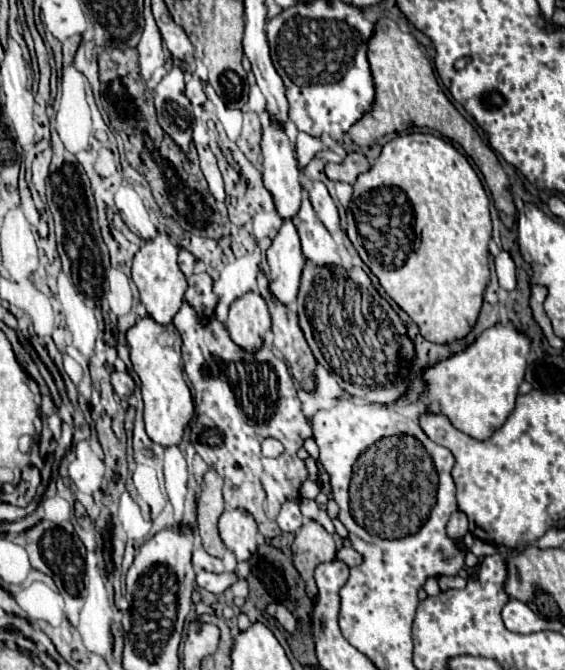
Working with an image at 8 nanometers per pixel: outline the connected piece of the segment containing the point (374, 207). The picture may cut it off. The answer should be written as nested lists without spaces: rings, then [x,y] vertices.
[[[423,132],[397,136],[383,146],[375,166],[357,178],[349,208],[363,238],[363,252],[367,254],[363,262],[397,306],[417,322],[423,338],[435,344],[463,340],[473,330],[483,304],[489,282],[487,244],[492,234],[489,198],[467,158],[441,136]]]

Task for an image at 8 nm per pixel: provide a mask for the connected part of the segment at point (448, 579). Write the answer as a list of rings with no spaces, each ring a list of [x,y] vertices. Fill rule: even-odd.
[[[439,576],[437,582],[443,592],[449,588],[465,588],[465,584],[467,584],[465,578],[461,578],[461,576]]]

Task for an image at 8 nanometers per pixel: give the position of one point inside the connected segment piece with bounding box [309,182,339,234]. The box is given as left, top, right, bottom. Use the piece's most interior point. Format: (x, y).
(323, 203)

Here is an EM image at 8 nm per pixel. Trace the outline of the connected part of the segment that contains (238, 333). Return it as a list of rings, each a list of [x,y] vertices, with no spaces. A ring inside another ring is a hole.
[[[249,292],[231,304],[227,332],[237,346],[241,346],[247,352],[257,352],[263,346],[265,334],[269,330],[271,330],[269,310],[259,294]]]

